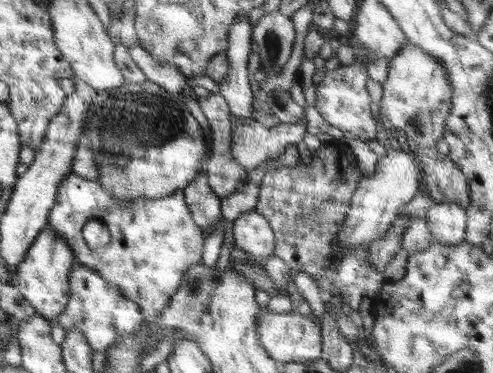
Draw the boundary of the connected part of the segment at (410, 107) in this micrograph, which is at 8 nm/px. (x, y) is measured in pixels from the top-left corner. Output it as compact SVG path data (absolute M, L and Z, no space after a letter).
M409 41L390 59L388 68L388 77L382 83L383 96L381 97L381 104L376 112L376 122L379 129L376 139L383 136L387 138L391 145L396 145L398 141L393 133L396 130L404 131L408 149L417 155L417 159L423 166L426 186L433 201L436 204L442 202L456 203L460 207L467 208L470 203L470 190L467 179L454 165L454 162L447 155L438 152L436 148L436 142L443 138L445 121L451 110L452 87L450 86L450 78L448 78L446 68L437 59L433 59L433 55L428 55L425 51L422 51L421 47Z

